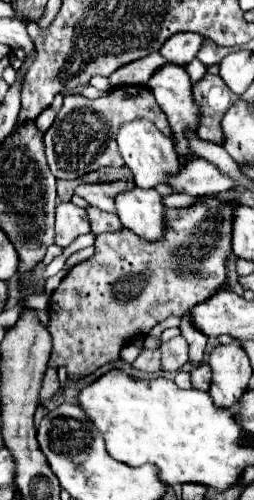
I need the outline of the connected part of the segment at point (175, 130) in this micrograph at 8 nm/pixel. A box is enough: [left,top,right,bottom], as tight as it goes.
[148,64,200,164]

